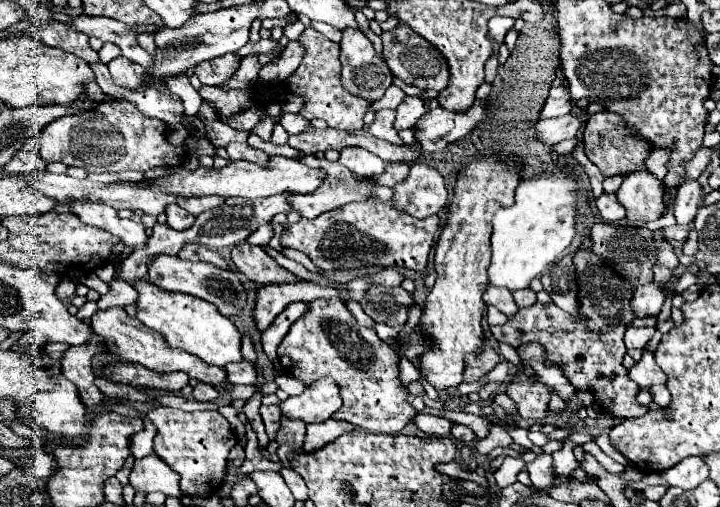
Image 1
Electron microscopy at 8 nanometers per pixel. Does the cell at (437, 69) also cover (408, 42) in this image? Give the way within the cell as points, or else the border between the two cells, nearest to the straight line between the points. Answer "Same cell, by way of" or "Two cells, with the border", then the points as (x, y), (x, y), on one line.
Same cell, by way of (416, 62)

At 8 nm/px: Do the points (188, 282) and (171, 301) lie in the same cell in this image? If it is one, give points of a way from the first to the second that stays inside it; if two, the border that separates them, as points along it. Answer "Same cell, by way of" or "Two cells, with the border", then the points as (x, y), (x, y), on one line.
Two cells, with the border (147, 278), (152, 284), (156, 284), (156, 286), (164, 290), (191, 294), (196, 296), (196, 298), (202, 298), (202, 300), (211, 302), (218, 309)

